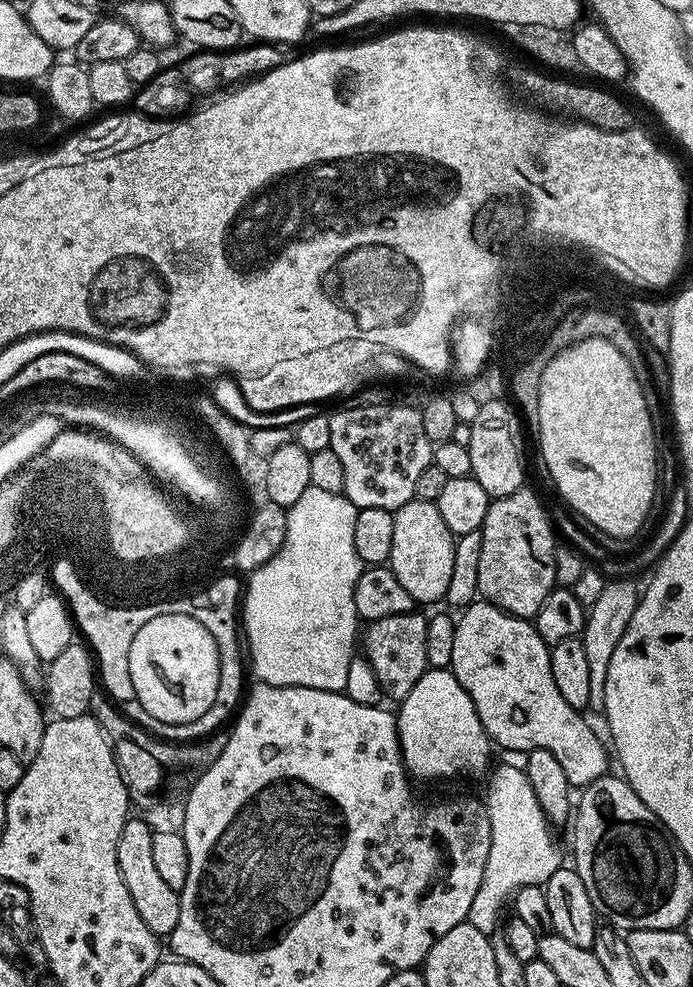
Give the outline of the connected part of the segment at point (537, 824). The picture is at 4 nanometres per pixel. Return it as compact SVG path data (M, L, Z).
M497 763L488 778L486 807L490 814L490 858L486 858L482 886L478 886L478 894L474 894L467 923L491 937L497 931L500 907L503 904L505 907L522 886L543 886L550 874L562 867L562 860L560 848L552 837L554 828L544 816L526 772Z

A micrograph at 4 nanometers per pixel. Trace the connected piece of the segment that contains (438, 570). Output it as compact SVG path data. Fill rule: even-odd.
M413 498L394 512L394 546L390 546L388 564L394 578L402 582L402 586L410 594L417 605L436 604L444 600L446 590L450 586L450 574L454 574L454 546L456 537L446 526L442 514L438 514L438 506L430 502L422 502Z

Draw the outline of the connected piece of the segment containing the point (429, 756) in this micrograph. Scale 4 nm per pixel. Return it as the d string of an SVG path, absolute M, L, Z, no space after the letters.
M429 667L425 670L422 678L414 682L414 690L399 701L398 708L400 712L395 713L396 733L400 736L400 755L404 757L409 777L417 781L440 780L443 776L476 776L479 772L489 771L488 759L491 756L493 759L494 745L478 718L478 710L474 710L474 702L470 702L470 694L462 690L462 682L458 682L448 668Z

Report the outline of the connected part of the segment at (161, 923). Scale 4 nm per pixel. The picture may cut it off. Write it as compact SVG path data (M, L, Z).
M129 818L122 826L122 838L118 838L118 870L126 890L130 890L130 899L134 901L134 910L146 922L146 926L157 938L171 937L174 926L178 926L180 894L170 890L170 885L160 875L152 858L152 834L154 828L144 820Z

